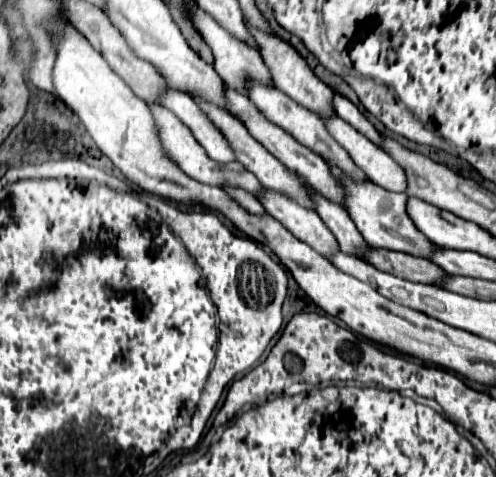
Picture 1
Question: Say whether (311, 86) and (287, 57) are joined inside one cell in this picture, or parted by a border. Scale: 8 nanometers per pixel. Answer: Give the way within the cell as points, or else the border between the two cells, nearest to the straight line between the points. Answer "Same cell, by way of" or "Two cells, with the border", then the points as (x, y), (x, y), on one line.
Same cell, by way of (299, 70)

